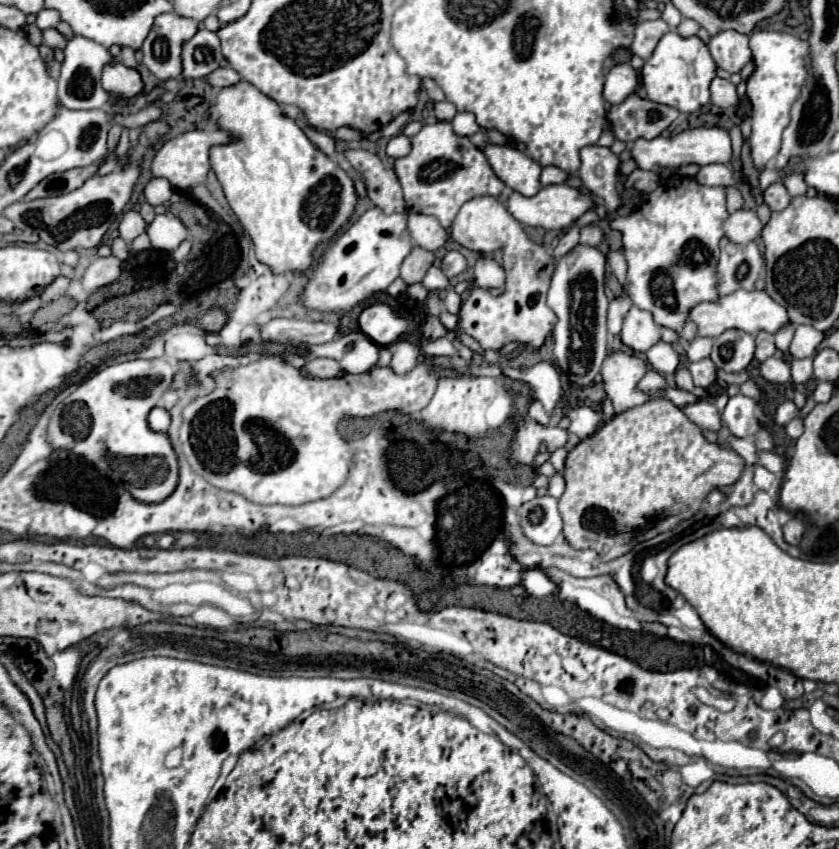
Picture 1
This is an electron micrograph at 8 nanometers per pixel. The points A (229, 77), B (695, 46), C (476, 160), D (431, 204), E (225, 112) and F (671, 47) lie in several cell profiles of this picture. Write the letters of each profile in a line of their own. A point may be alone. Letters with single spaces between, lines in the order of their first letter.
A
B F
C D
E

